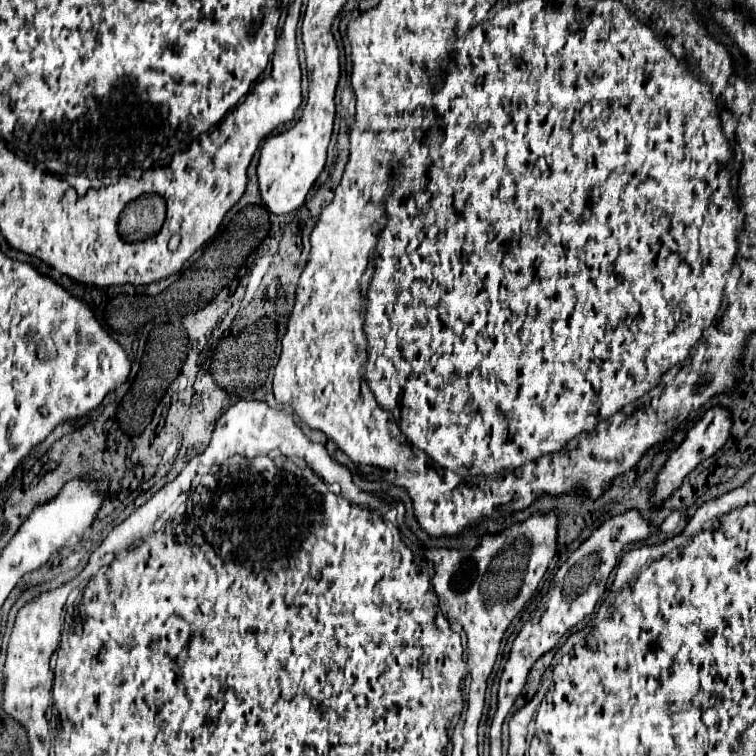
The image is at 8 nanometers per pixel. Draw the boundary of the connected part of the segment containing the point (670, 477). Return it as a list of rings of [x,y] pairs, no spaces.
[[[715,406],[711,410],[707,410],[701,420],[687,432],[683,444],[671,454],[671,458],[665,462],[661,474],[657,476],[657,486],[655,486],[655,504],[661,504],[675,488],[681,486],[683,478],[703,460],[711,458],[715,452],[719,452],[725,442],[729,440],[731,436],[731,428],[733,428],[733,414],[727,410],[727,408],[721,408],[721,406]]]

